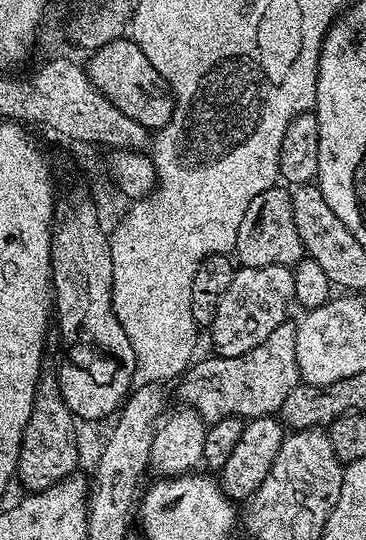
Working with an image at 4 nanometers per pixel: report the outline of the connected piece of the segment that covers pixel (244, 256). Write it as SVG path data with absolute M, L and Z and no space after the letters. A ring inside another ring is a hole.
M274 184L267 192L259 192L247 212L243 212L243 221L239 223L239 236L235 247L235 258L241 266L267 268L268 266L294 267L306 252L295 228L295 215L291 212L291 193L284 185Z

